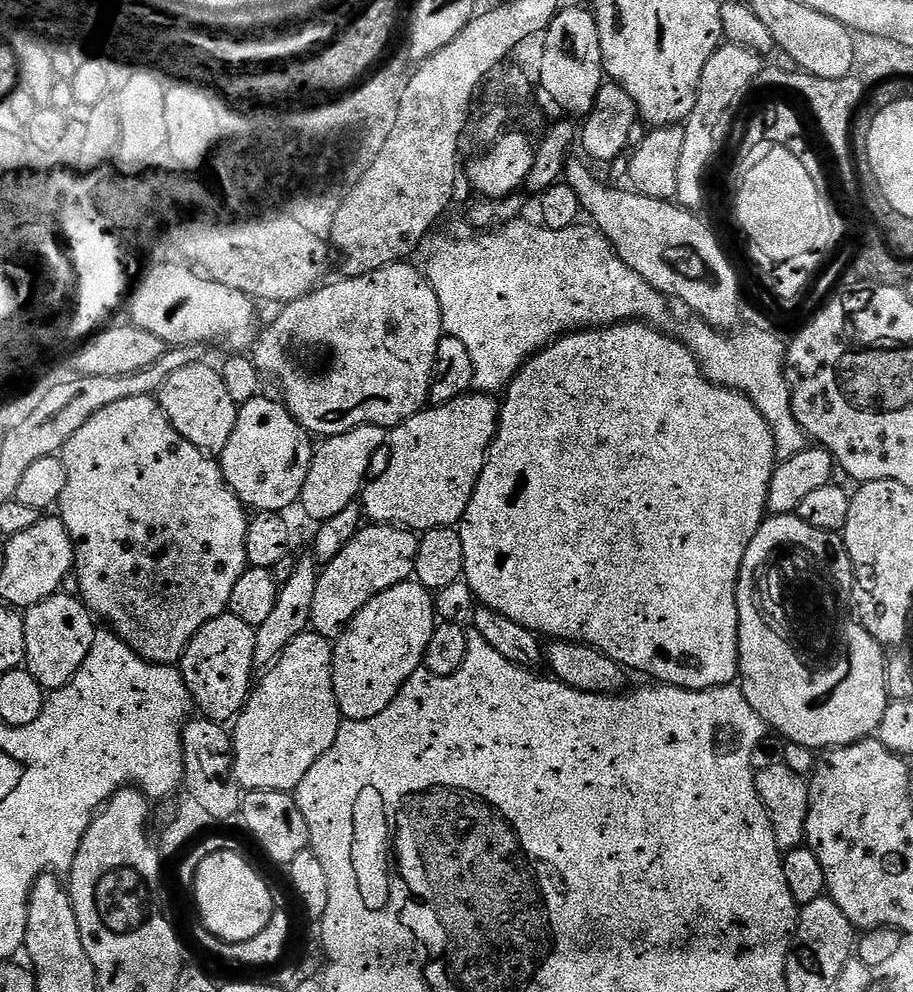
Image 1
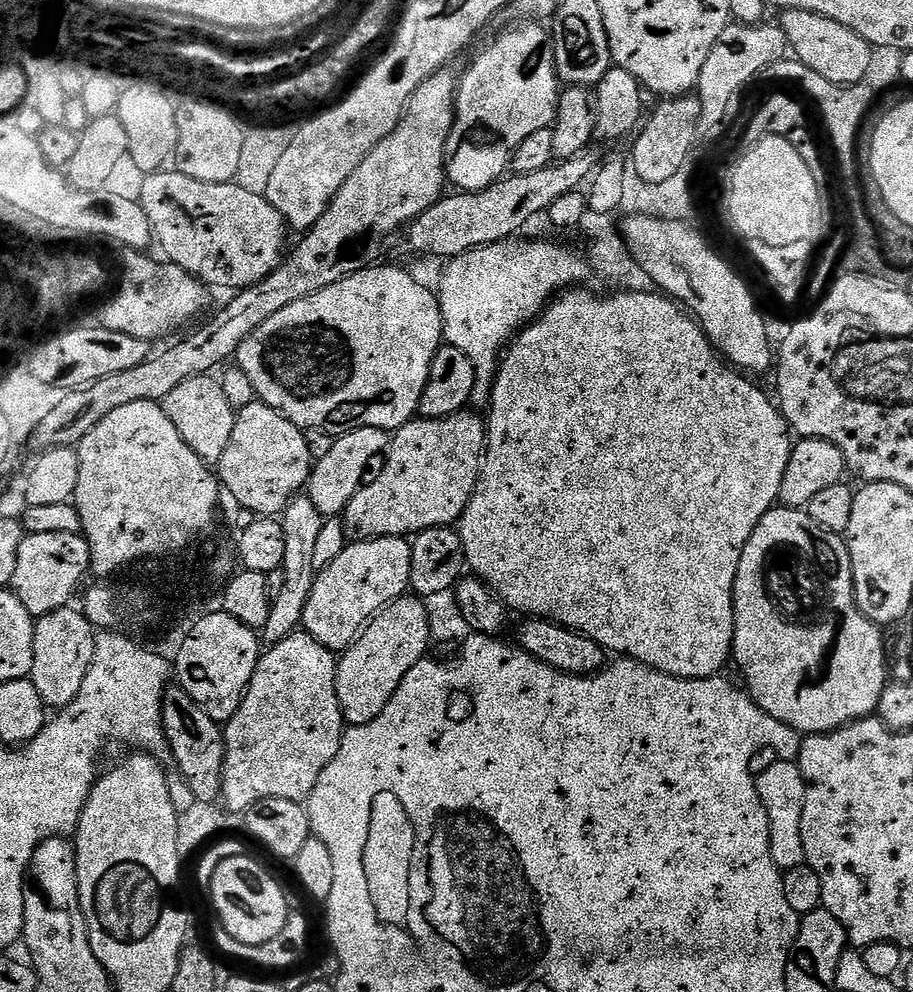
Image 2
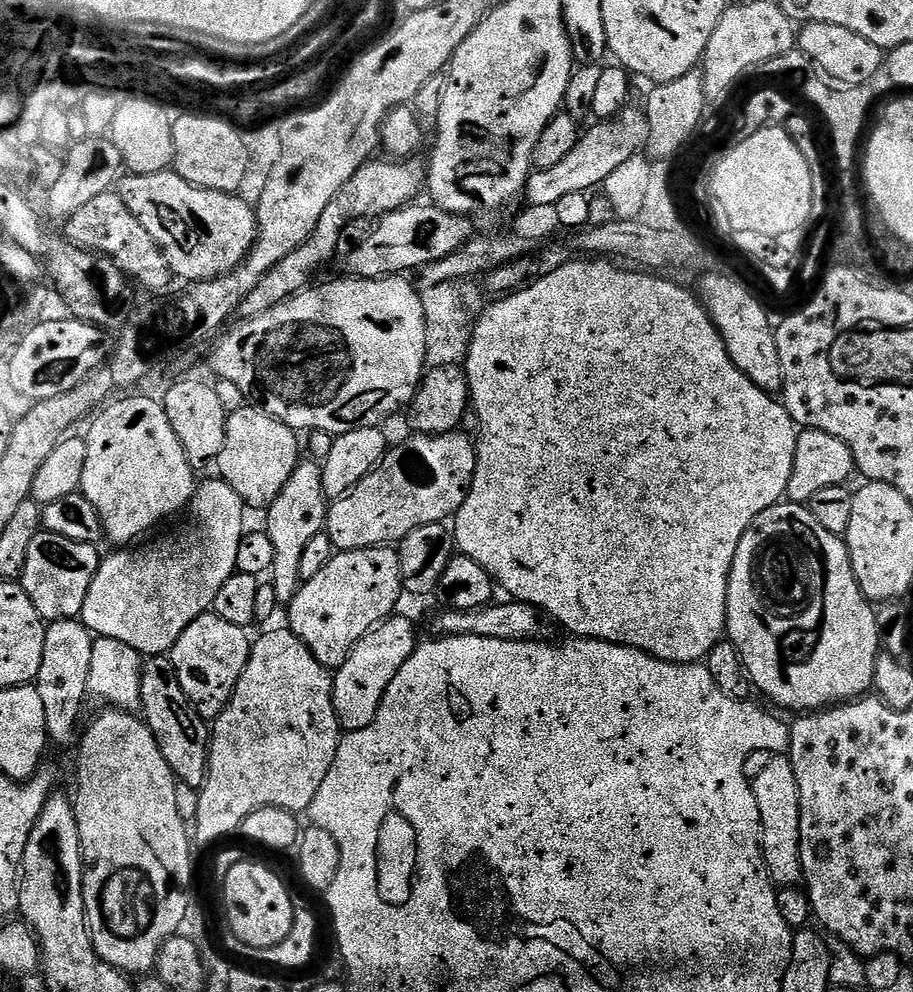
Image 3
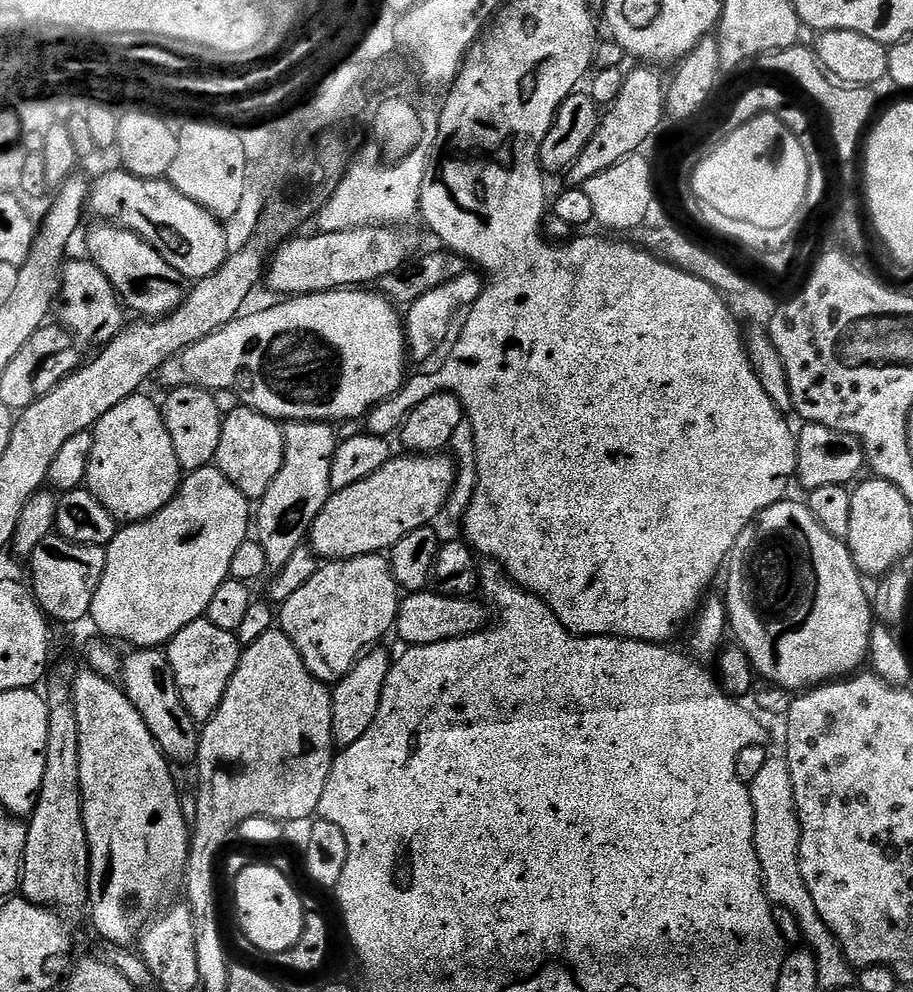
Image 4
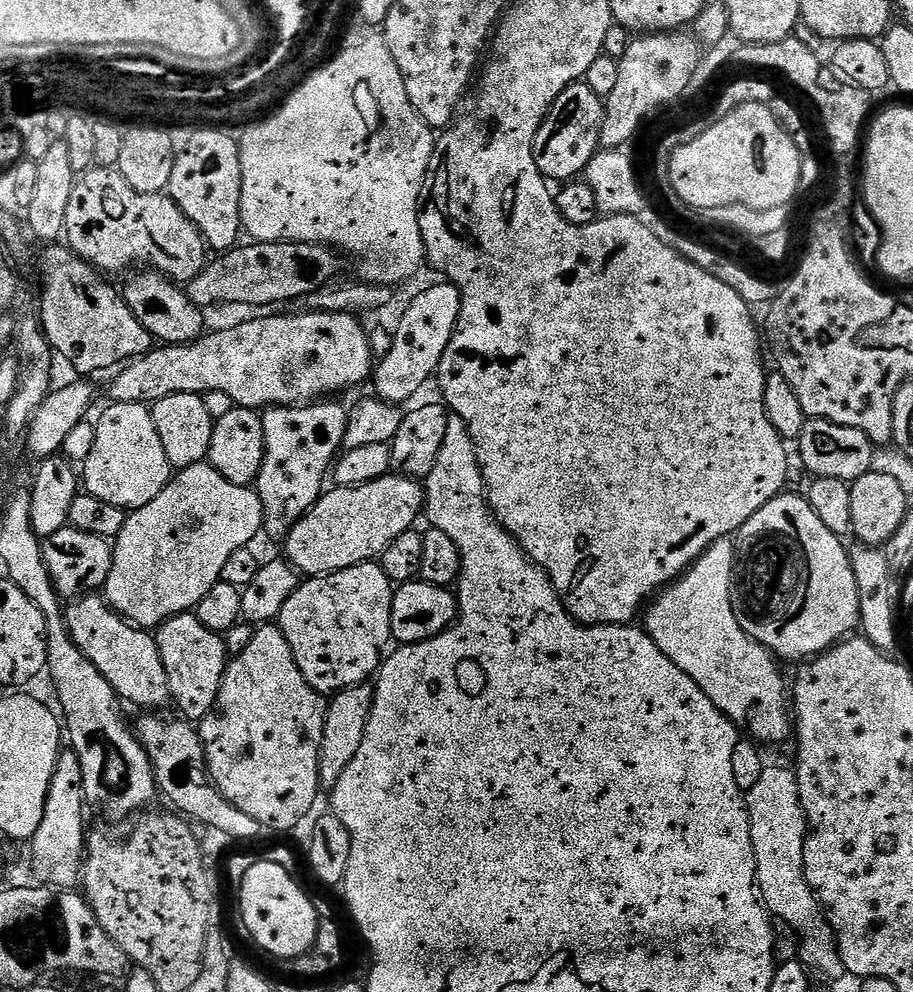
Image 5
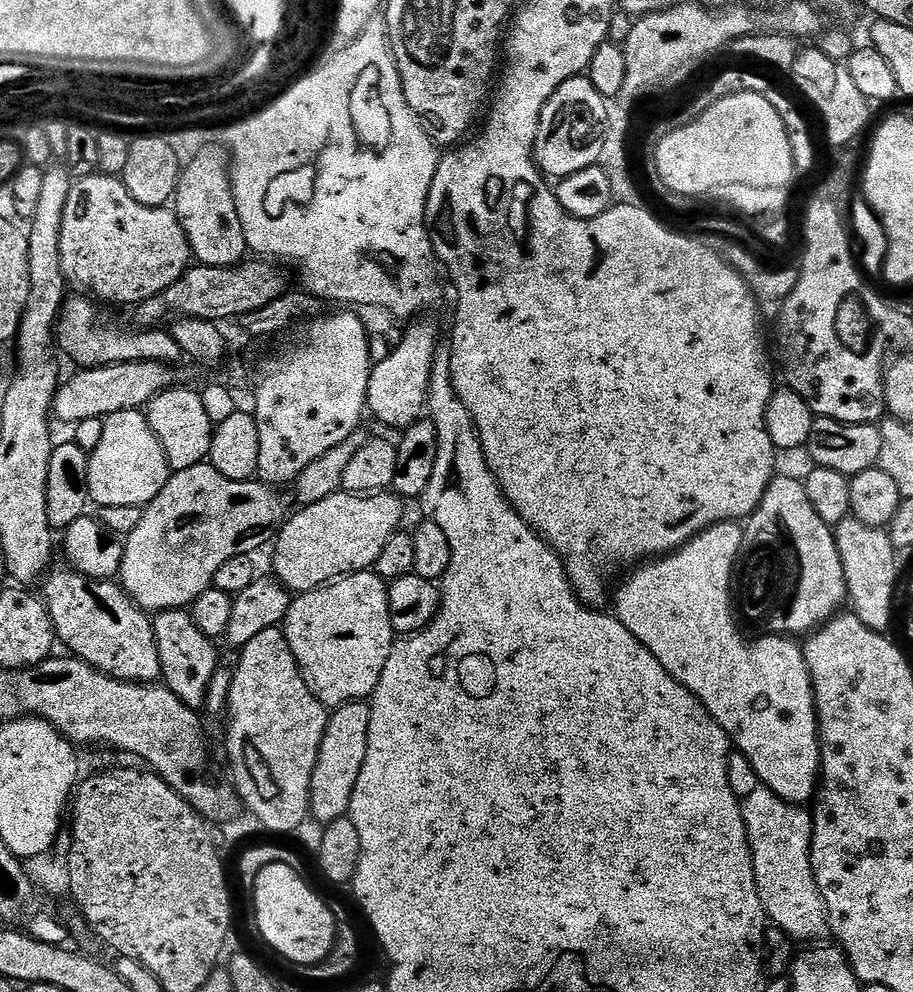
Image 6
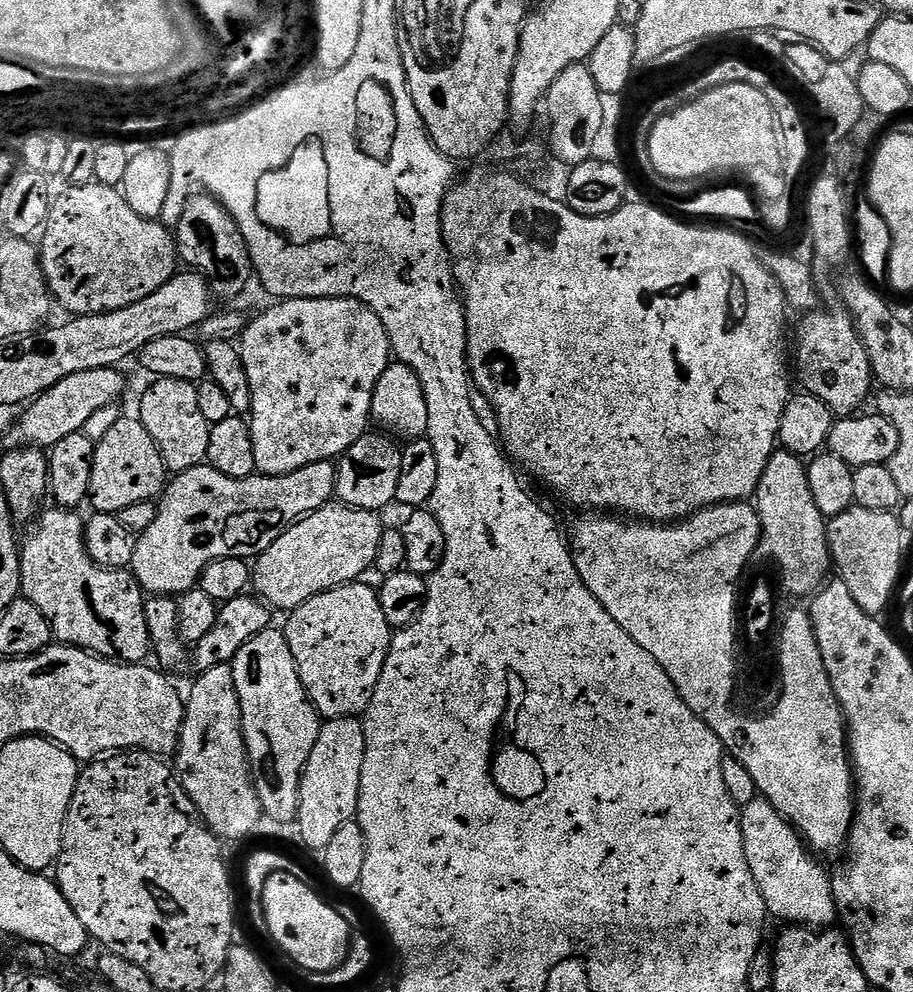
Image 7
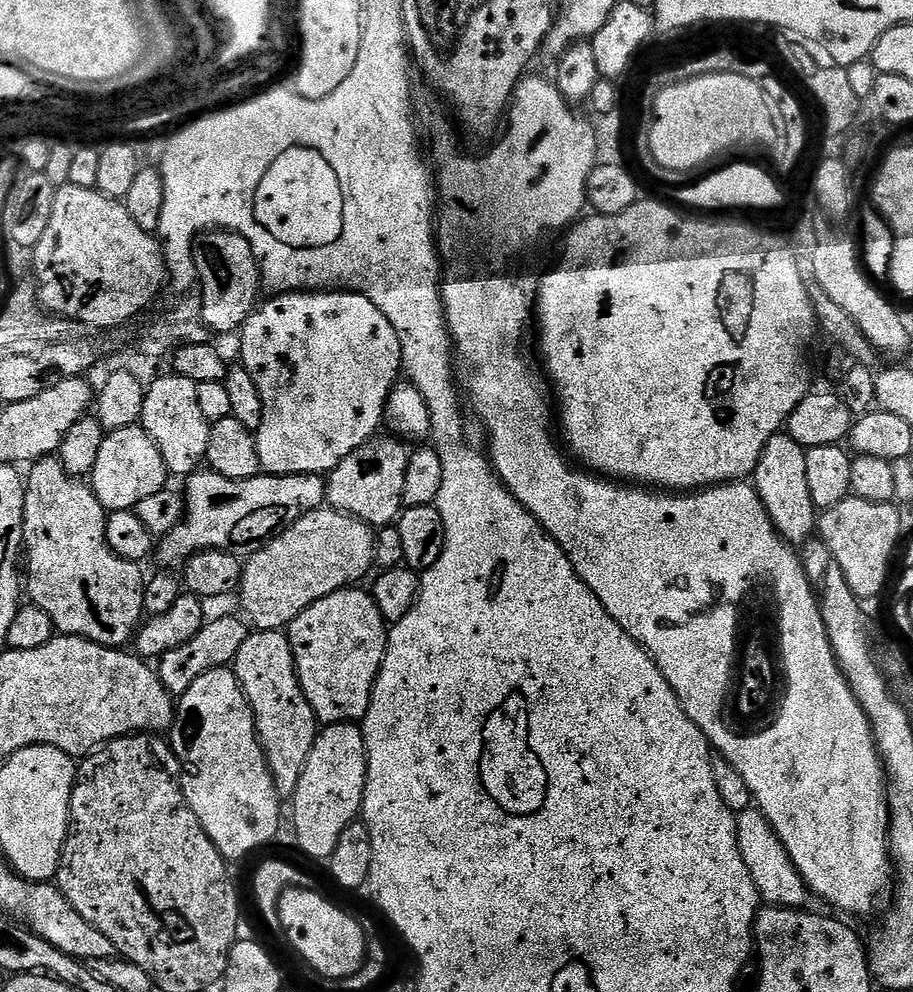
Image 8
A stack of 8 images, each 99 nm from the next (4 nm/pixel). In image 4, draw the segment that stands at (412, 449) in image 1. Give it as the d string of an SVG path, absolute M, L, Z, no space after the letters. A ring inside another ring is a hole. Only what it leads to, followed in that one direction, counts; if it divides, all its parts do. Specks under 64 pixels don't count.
M444 454L403 455L397 460L396 457L389 458L382 467L374 470L374 474L362 478L362 482L335 489L328 497L326 506L322 506L322 514L314 518L310 533L310 547L321 561L349 560L359 556L387 553L398 541L406 538L406 534L429 527L433 523L432 519L447 509L448 499L456 484L457 465Z

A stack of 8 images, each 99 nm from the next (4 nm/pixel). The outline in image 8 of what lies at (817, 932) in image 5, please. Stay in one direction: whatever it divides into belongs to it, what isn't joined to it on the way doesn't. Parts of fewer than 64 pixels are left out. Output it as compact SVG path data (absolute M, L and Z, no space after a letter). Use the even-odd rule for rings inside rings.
M753 806L739 813L736 818L736 833L738 834L738 850L742 850L742 862L750 870L754 878L754 886L760 892L761 901L765 905L778 908L803 908L809 907L810 893L808 883L798 874L790 854L786 854L786 846L774 834L770 822Z

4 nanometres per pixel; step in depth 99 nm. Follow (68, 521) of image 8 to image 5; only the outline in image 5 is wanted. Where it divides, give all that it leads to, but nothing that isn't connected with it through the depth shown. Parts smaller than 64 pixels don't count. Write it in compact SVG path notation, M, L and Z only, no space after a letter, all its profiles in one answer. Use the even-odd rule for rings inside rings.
M100 594L73 599L67 605L66 619L72 641L90 662L94 662L94 666L106 678L106 682L110 682L117 696L127 703L129 700L144 708L140 710L164 710L170 704L172 691L168 688L166 666L162 666L162 654L151 631L129 624Z

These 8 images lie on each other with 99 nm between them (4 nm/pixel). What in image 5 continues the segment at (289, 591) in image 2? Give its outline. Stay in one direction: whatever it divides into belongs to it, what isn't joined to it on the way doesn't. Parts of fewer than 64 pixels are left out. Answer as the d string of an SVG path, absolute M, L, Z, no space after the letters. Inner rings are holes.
M336 402L273 406L263 413L264 465L254 487L264 507L263 531L272 540L287 541L297 522L325 491L324 475L329 475L341 451L348 421L348 408L332 403Z

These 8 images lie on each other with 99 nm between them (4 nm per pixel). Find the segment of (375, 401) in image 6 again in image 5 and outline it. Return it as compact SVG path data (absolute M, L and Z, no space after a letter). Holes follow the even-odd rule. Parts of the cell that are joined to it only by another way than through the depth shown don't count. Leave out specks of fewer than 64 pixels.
M444 280L442 284L430 284L410 303L393 338L389 353L375 365L372 383L377 397L392 403L404 404L414 397L424 384L439 371L442 355L453 337L461 312L461 292L456 284Z

